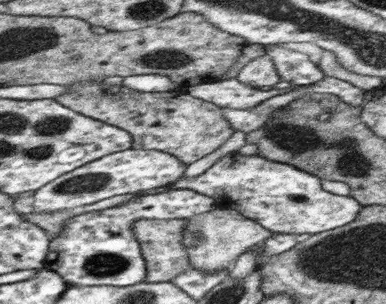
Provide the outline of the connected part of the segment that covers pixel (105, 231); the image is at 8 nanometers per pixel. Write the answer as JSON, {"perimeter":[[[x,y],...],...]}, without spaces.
{"perimeter":[[[178,189],[167,192],[144,195],[131,199],[127,204],[111,208],[101,212],[90,212],[75,216],[65,226],[62,236],[57,236],[51,243],[51,255],[49,256],[48,268],[58,272],[70,286],[87,287],[112,285],[127,287],[144,283],[148,277],[147,257],[144,256],[143,245],[137,238],[136,226],[140,220],[183,220],[190,219],[194,215],[202,215],[216,208],[215,199],[204,196],[204,193],[194,190]]]}

